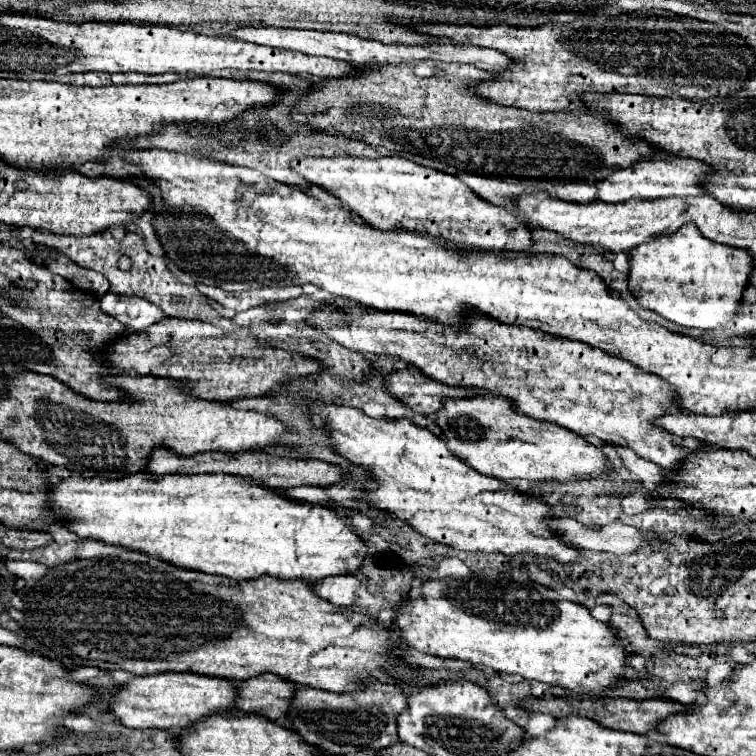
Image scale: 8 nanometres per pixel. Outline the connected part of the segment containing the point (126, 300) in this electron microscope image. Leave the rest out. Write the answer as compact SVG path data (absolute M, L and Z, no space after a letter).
M106 292L100 300L100 308L102 312L108 312L110 316L134 330L144 330L164 320L164 312L156 304L140 296L120 296Z

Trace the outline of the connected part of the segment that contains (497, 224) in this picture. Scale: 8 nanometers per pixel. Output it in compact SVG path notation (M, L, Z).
M390 156L390 158L298 158L292 160L292 168L306 178L310 184L324 186L332 194L336 194L352 212L360 214L370 226L376 230L386 230L386 232L420 232L420 234L430 234L434 238L442 238L444 242L450 242L458 248L480 249L485 251L512 251L526 254L528 248L532 248L534 240L530 236L530 228L524 226L512 212L508 212L504 206L490 204L482 200L478 194L474 194L460 178L424 168L416 162L410 162L400 156Z

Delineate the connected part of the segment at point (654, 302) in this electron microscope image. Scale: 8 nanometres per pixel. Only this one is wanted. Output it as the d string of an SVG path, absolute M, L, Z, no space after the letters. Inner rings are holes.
M684 224L678 232L660 236L652 242L644 242L632 248L630 256L632 256L632 262L628 272L628 286L638 296L642 308L656 310L660 316L664 316L666 320L674 324L702 328L702 330L710 330L720 324L726 324L738 314L742 306L742 292L748 286L750 274L754 270L754 258L748 250L716 244L700 236L700 230L694 224Z

